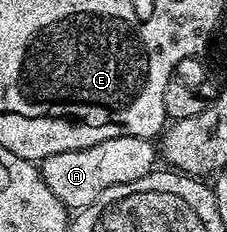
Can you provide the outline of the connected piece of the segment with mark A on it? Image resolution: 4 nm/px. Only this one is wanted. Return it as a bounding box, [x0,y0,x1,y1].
[41,137,157,211]

